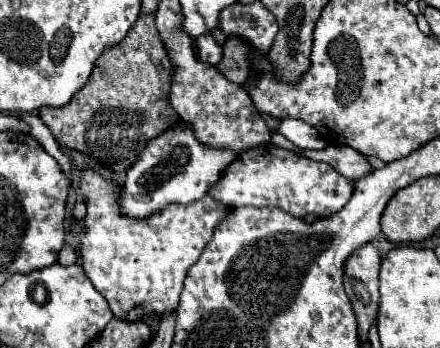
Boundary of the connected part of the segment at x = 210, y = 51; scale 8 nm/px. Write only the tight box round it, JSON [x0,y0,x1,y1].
[195,37,221,65]

